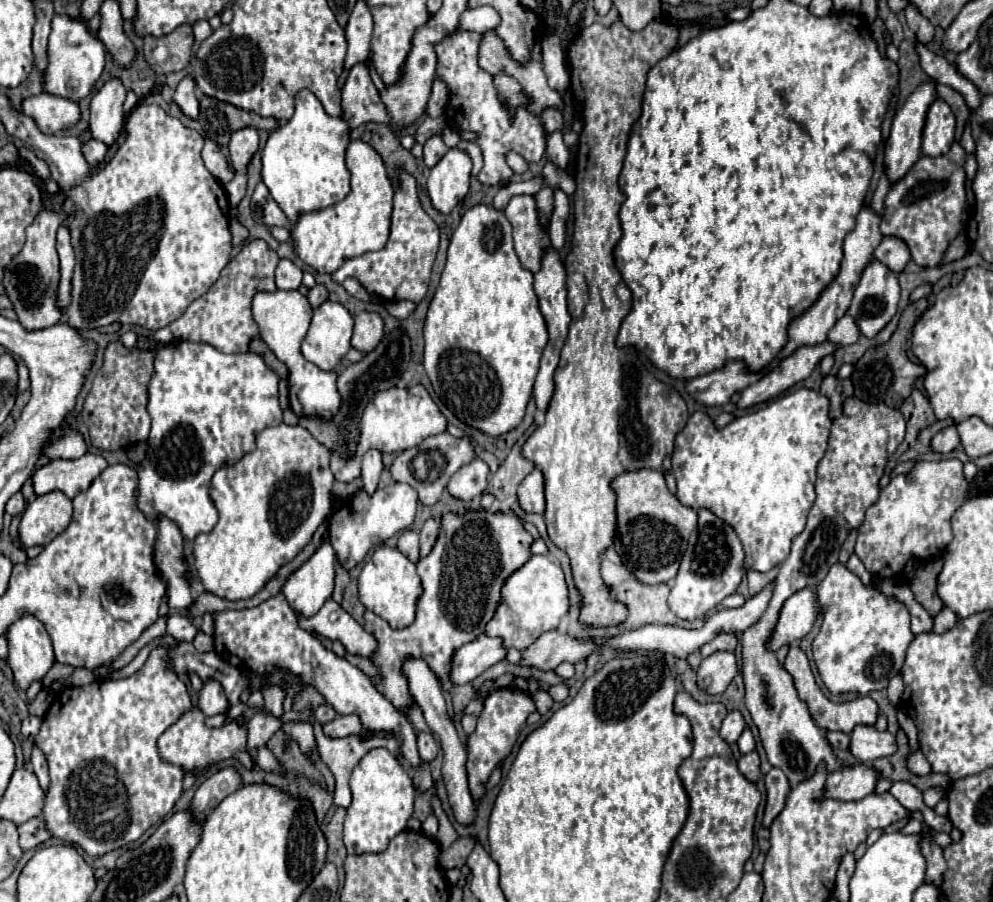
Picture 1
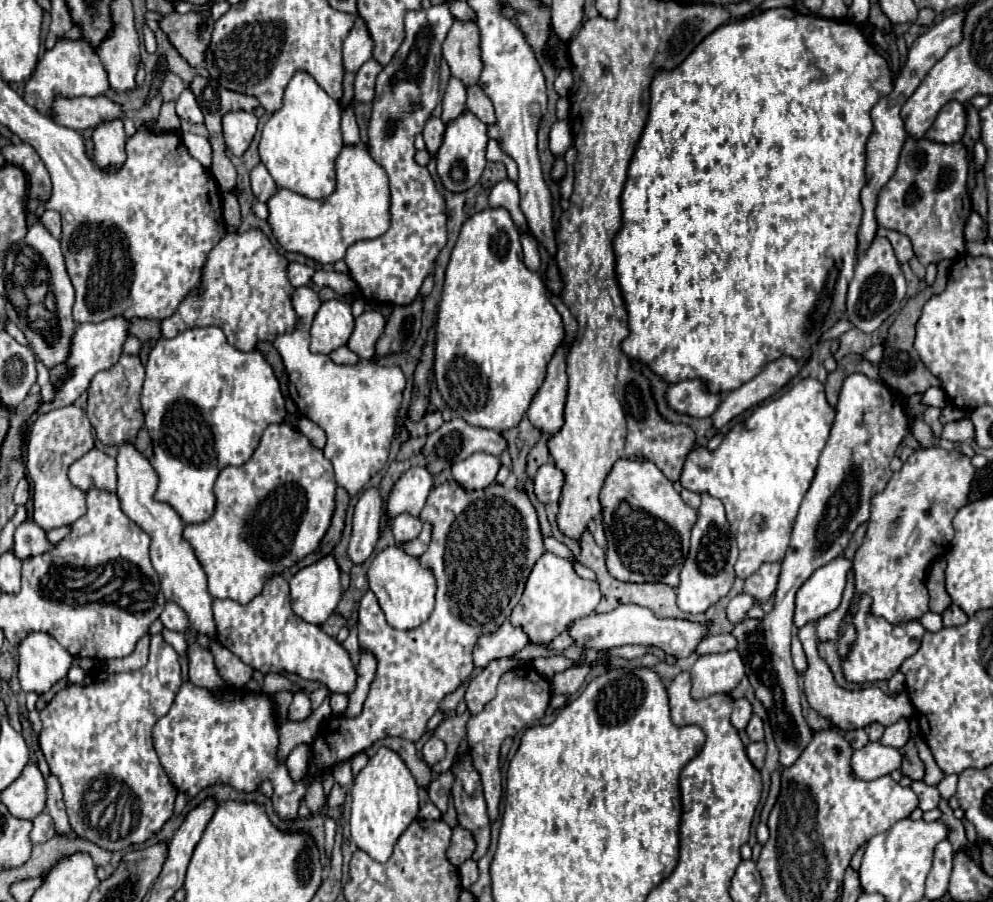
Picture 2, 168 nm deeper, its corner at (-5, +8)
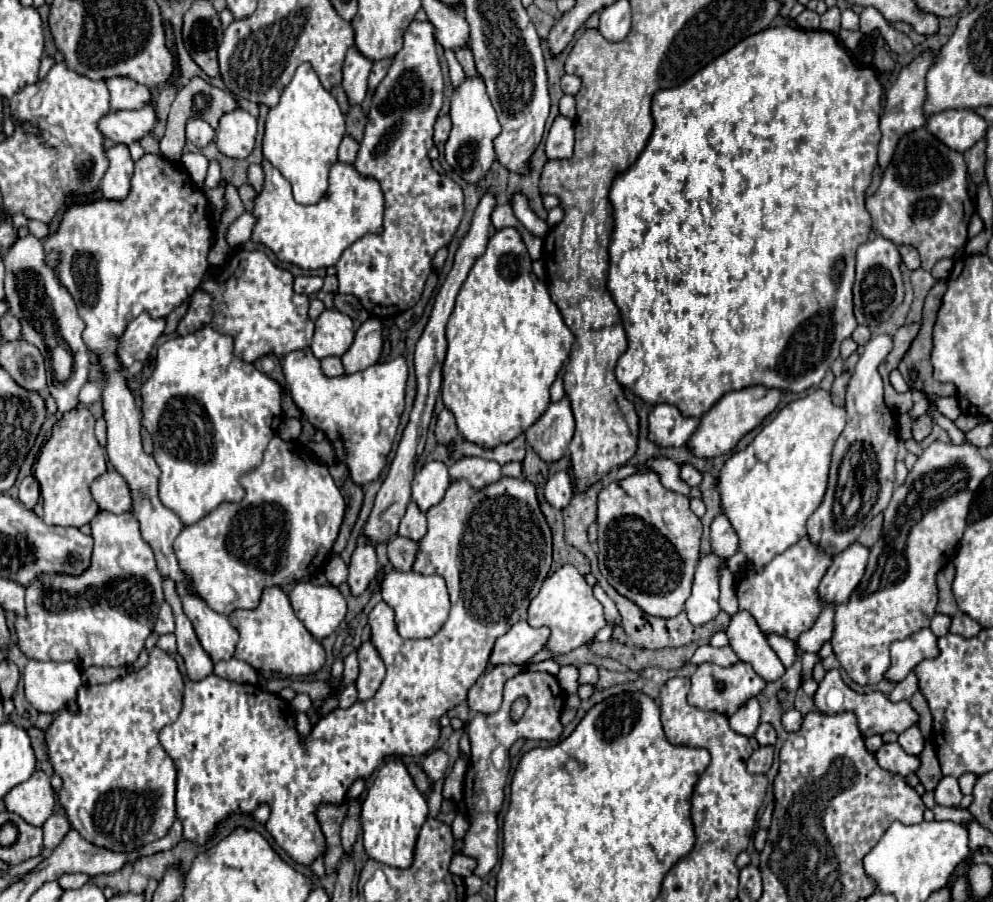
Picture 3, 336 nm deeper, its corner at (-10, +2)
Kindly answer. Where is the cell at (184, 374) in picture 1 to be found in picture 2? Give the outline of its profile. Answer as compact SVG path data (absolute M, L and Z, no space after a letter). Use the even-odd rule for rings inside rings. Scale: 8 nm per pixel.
M217 326L193 328L175 338L157 340L145 364L141 410L145 428L153 440L151 464L159 474L155 500L173 506L185 524L205 522L213 514L213 484L219 472L225 466L243 466L255 452L263 430L269 424L283 422L287 416L279 382L263 354L259 350L241 352L233 348Z

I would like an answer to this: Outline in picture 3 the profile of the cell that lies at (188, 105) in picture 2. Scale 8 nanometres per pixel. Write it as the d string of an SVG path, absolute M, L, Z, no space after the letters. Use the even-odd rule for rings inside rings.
M188 118L188 122L186 122L186 138L190 142L194 142L198 148L202 148L214 138L214 130L202 118Z

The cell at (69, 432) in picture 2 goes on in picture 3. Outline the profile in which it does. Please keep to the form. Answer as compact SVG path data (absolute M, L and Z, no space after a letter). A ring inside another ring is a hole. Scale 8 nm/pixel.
M78 406L62 414L56 420L50 438L44 442L40 456L34 464L34 478L40 484L40 496L44 504L44 522L50 526L74 526L88 524L100 510L90 494L90 484L106 472L104 450L94 436L94 418L90 410Z

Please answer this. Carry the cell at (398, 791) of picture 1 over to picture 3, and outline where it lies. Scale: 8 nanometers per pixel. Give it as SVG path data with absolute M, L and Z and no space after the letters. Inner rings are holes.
M394 760L382 764L366 790L366 800L360 812L362 842L366 854L372 860L382 862L386 866L408 868L412 864L414 844L426 816L428 816L426 800L414 786L414 780L410 778L406 766Z

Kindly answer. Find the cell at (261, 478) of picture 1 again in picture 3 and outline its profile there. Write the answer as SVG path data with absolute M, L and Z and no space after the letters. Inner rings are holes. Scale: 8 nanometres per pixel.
M280 436L270 440L262 464L254 472L242 476L242 486L246 488L246 496L240 502L222 502L198 524L184 526L174 542L180 568L190 578L194 592L202 596L212 610L224 616L238 608L254 610L260 602L262 590L268 586L300 582L318 572L332 550L344 518L344 498L334 484L328 466L296 454Z

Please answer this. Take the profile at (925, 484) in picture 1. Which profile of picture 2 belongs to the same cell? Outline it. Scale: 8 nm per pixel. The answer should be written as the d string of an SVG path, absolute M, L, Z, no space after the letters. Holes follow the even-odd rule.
M941 446L919 448L907 458L907 462L901 466L901 470L893 472L885 490L873 498L867 534L853 558L855 596L853 596L849 610L847 610L845 632L837 638L837 652L839 652L841 660L849 654L849 650L855 642L855 636L857 636L851 620L859 608L861 596L867 594L871 598L871 614L885 618L889 624L903 624L903 622L919 620L929 610L929 594L925 588L925 574L927 574L927 568L931 566L931 562L935 558L943 556L945 550L951 546L951 540L953 540L951 520L967 504L973 476L975 476L975 466L971 464L969 456L959 454L955 450L945 450Z

